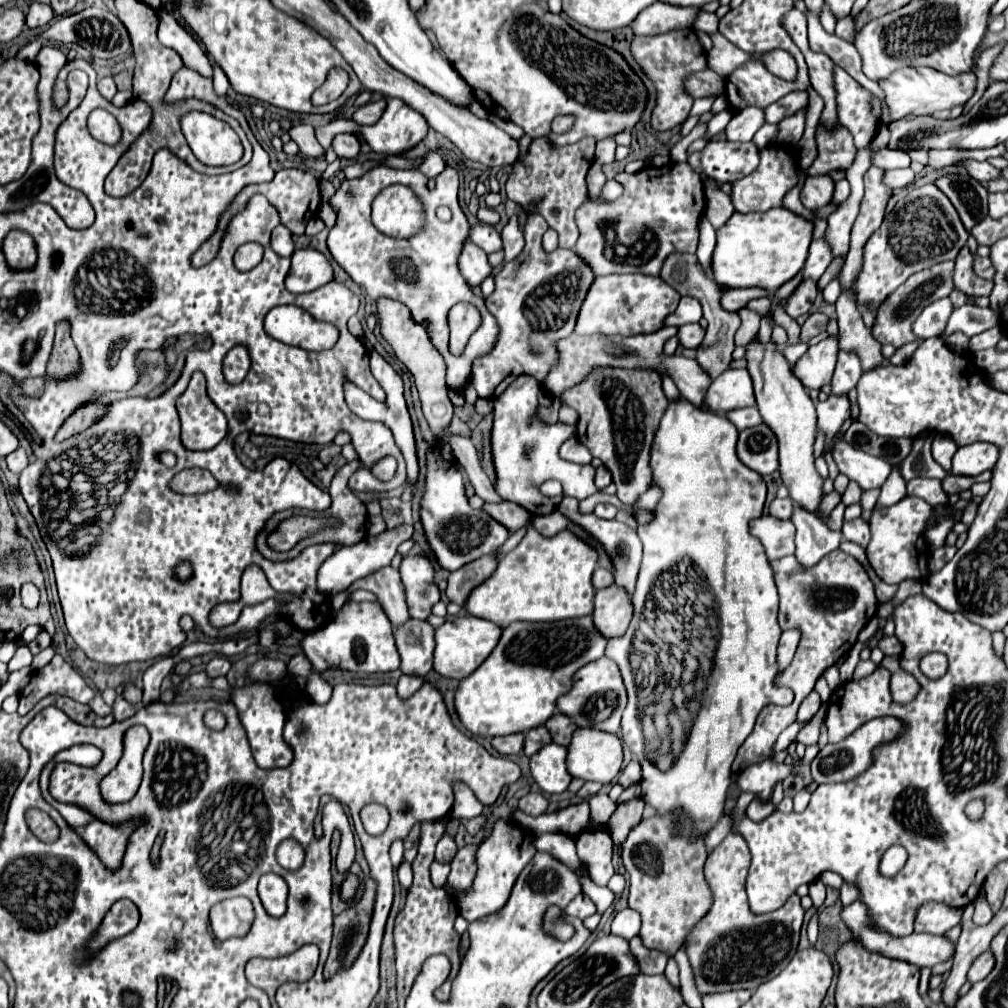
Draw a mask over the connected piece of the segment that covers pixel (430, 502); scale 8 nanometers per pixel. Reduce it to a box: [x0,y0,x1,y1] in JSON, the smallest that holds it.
[421,449,527,571]

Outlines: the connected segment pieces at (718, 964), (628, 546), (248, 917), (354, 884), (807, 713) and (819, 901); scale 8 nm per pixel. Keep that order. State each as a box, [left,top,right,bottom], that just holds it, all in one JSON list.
[[687,833,805,995],[559,497,641,593],[211,897,255,941],[340,872,360,901],[797,691,821,721],[809,879,826,908]]

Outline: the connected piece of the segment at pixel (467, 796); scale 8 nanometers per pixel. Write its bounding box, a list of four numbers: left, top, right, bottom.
[453,785,483,819]

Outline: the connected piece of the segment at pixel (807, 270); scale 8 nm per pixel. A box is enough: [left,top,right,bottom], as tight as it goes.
[801,237,833,283]

